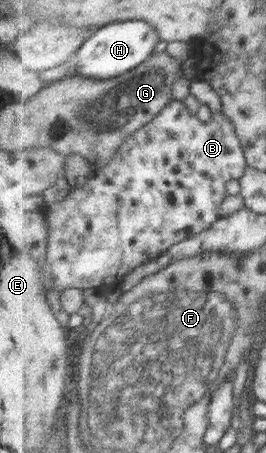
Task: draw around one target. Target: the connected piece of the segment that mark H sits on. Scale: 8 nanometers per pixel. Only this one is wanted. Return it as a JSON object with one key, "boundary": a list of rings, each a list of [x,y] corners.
{"boundary":[[[145,20],[119,21],[92,34],[77,50],[77,74],[84,78],[115,78],[143,65],[160,41],[159,32]]]}

